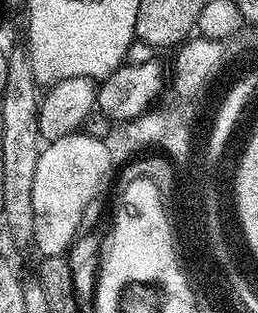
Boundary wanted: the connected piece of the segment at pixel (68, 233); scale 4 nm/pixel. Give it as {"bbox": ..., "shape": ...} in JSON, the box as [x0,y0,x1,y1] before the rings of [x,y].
{"bbox":[32,132,111,258],"shape":[[[81,132],[65,135],[54,142],[46,142],[41,147],[39,162],[36,164],[36,176],[33,181],[32,207],[35,213],[35,236],[33,249],[39,250],[42,258],[63,256],[78,238],[84,223],[82,217],[90,201],[99,197],[98,189],[102,181],[111,173],[106,167],[106,155],[110,153],[107,143],[101,138],[93,138]]]}

